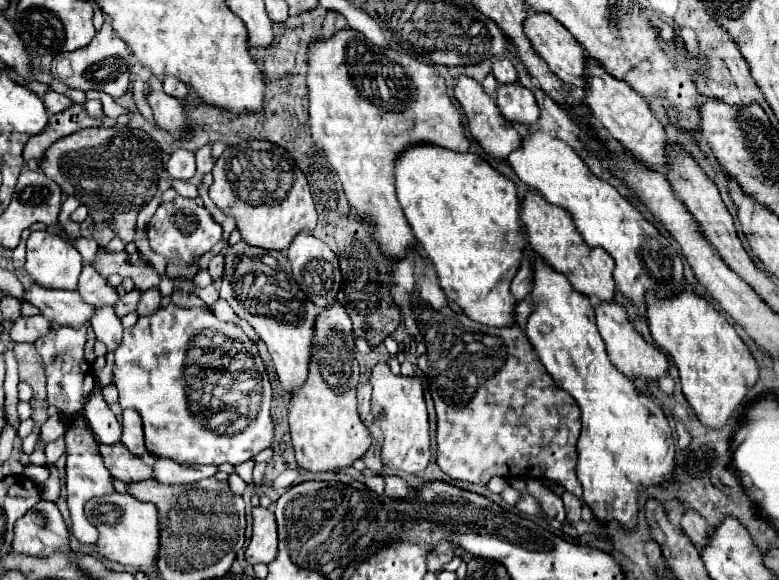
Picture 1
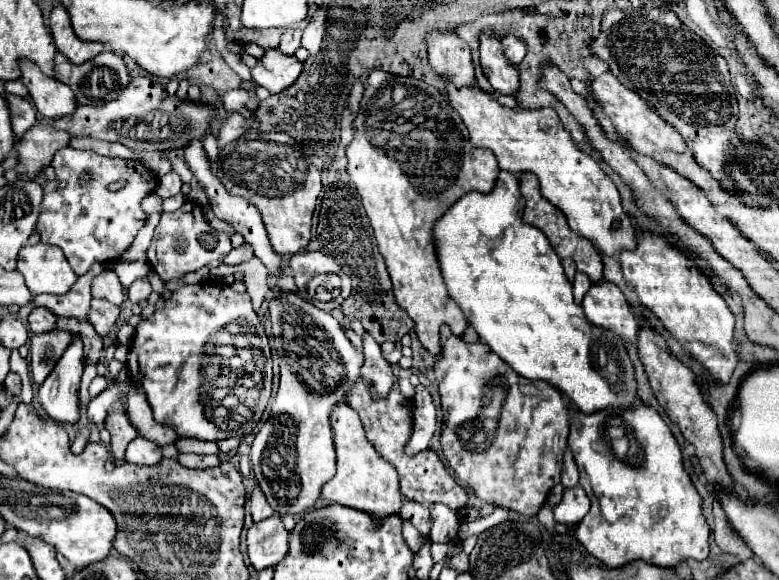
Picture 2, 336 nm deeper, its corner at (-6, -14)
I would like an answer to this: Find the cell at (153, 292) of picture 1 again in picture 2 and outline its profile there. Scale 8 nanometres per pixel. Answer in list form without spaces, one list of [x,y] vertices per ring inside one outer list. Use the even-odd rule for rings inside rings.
[[[139,277],[133,281],[133,285],[127,289],[127,297],[131,303],[139,303],[143,299],[149,299],[151,295],[151,283],[147,277]]]

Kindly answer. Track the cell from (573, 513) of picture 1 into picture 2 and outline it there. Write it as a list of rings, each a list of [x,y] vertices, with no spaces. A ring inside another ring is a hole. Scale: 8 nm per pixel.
[[[569,447],[563,453],[563,471],[561,471],[561,483],[563,487],[575,487],[579,483],[579,471],[575,467],[573,455],[569,451]]]

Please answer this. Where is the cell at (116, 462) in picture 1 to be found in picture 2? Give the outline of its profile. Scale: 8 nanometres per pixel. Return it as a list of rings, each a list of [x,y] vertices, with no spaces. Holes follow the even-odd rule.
[[[111,411],[105,419],[105,429],[111,433],[111,451],[117,461],[123,461],[123,451],[131,439],[135,439],[137,429],[131,425],[123,411]]]

